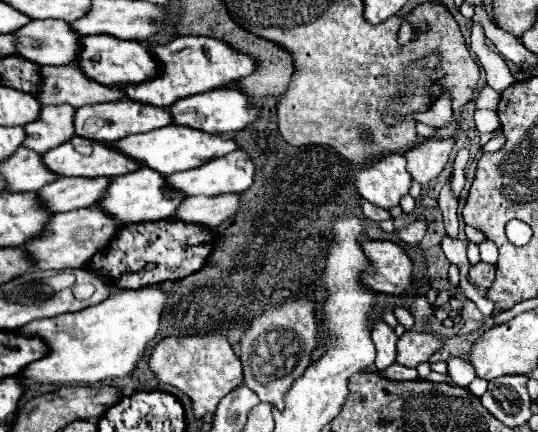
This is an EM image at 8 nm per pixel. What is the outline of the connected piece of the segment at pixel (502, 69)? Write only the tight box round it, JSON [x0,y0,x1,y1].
[470,23,514,93]

